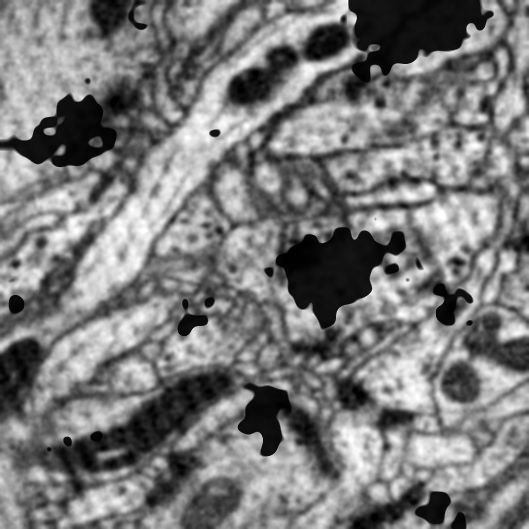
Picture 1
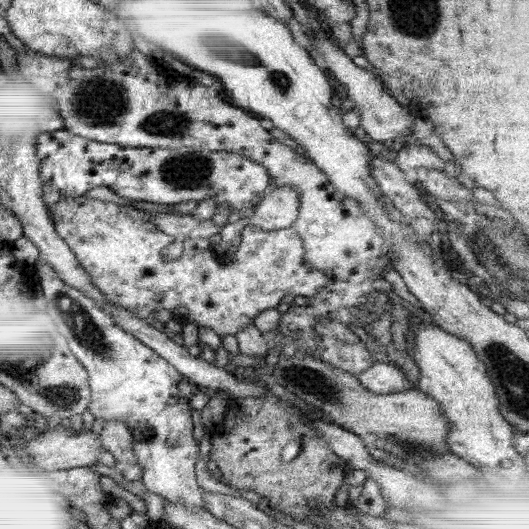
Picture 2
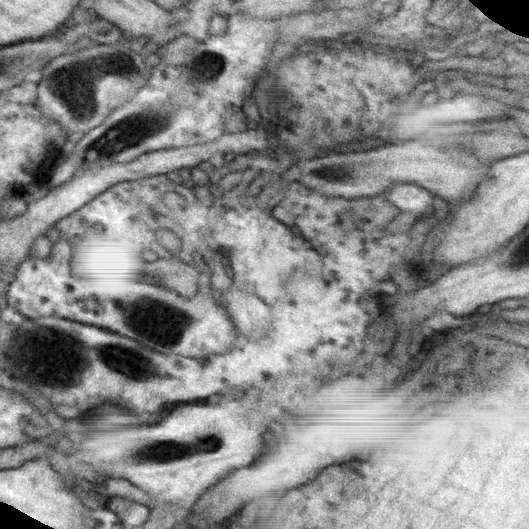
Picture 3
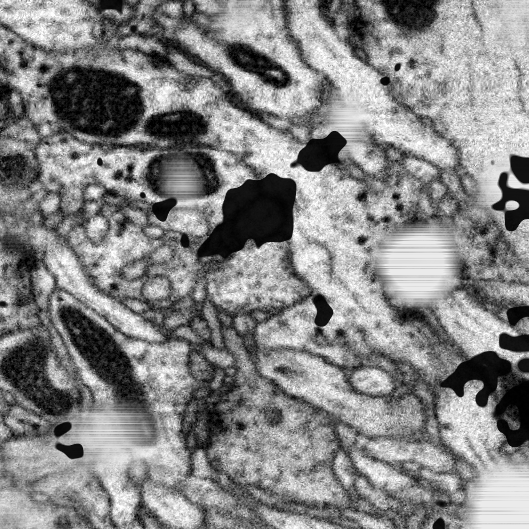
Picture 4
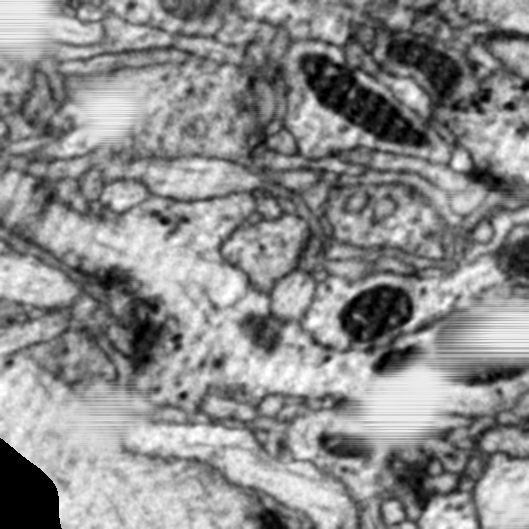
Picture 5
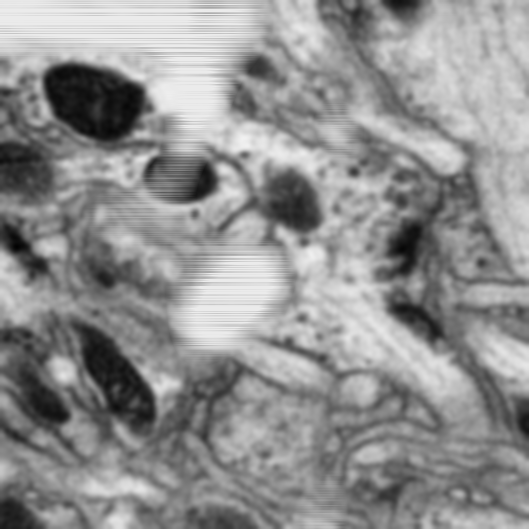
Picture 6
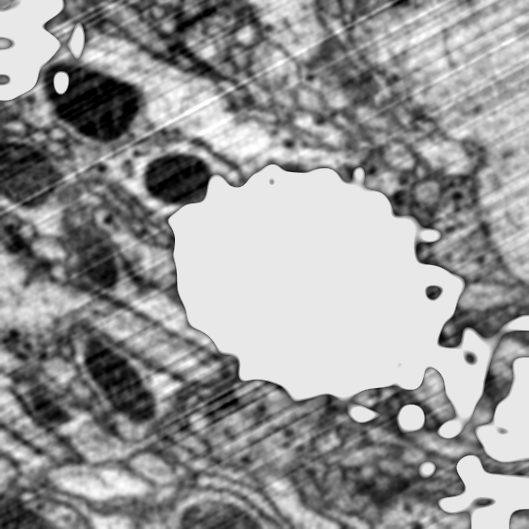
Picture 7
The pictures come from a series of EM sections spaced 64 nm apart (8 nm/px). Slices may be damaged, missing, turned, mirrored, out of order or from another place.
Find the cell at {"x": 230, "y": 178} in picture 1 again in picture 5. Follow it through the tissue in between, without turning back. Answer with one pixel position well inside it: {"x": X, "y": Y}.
{"x": 291, "y": 295}

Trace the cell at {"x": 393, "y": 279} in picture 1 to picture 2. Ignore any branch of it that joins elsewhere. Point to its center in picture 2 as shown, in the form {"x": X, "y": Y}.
{"x": 120, "y": 249}

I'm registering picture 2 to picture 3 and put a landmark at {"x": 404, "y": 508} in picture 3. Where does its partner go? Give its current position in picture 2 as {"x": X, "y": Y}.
{"x": 484, "y": 88}

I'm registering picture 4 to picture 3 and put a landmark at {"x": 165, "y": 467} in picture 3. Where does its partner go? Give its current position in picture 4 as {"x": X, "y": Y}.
{"x": 246, "y": 40}

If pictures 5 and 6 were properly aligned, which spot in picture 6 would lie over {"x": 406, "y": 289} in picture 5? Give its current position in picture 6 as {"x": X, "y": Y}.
{"x": 144, "y": 187}

